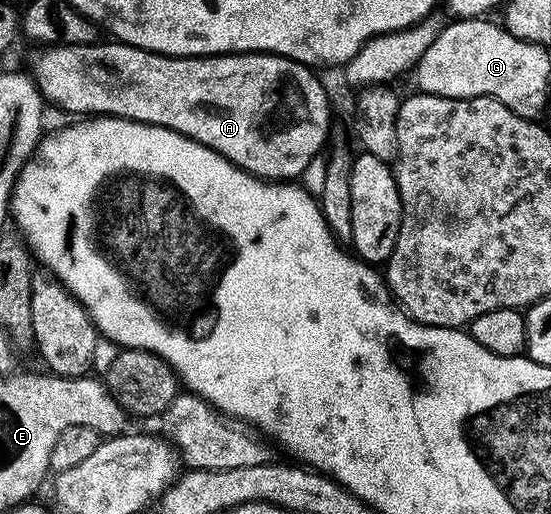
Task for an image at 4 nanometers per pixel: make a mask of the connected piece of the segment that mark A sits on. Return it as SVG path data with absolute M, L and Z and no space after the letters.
M98 41L87 45L75 45L74 43L58 43L37 49L29 59L28 74L37 82L42 96L50 104L62 107L65 111L74 111L77 117L96 117L98 115L114 115L120 119L134 119L140 123L150 123L171 129L175 133L185 135L197 143L210 147L215 153L219 153L227 161L234 163L239 169L243 169L248 175L266 181L293 181L301 177L311 164L313 158L322 154L326 146L325 138L329 135L329 99L325 96L325 87L312 75L310 68L304 63L296 63L294 59L288 59L282 55L267 55L264 53L234 53L231 55L202 55L200 57L178 57L175 55L156 55L153 51L144 51L138 47L132 47L126 43L116 41Z

